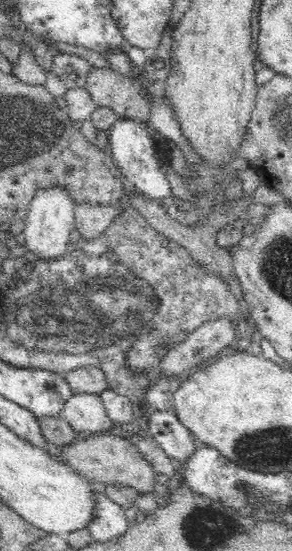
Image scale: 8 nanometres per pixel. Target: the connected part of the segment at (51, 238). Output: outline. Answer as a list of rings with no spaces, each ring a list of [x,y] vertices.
[[[49,186],[35,194],[29,208],[26,210],[24,219],[25,248],[29,253],[38,257],[57,259],[64,254],[69,246],[69,236],[73,232],[75,222],[75,207],[77,204],[71,198],[64,186]]]

